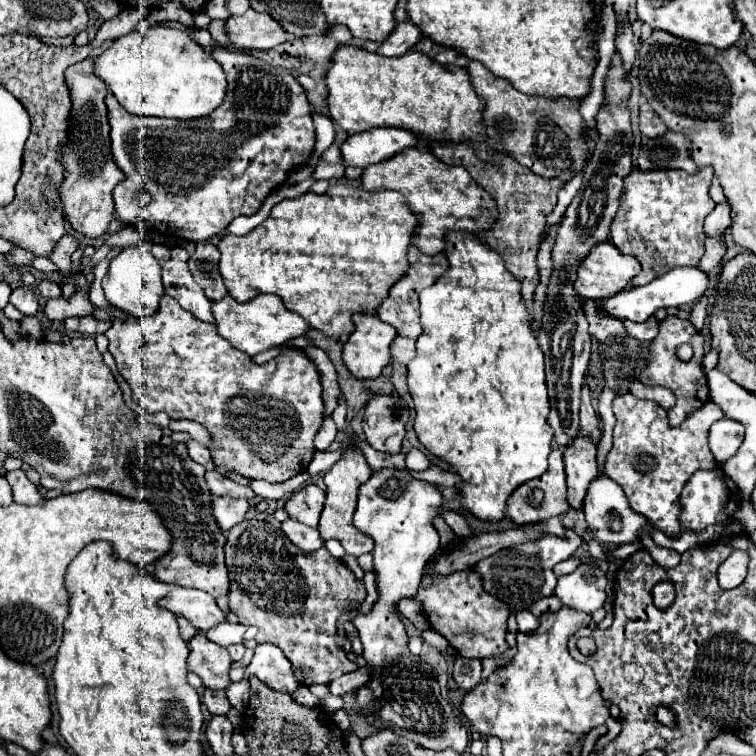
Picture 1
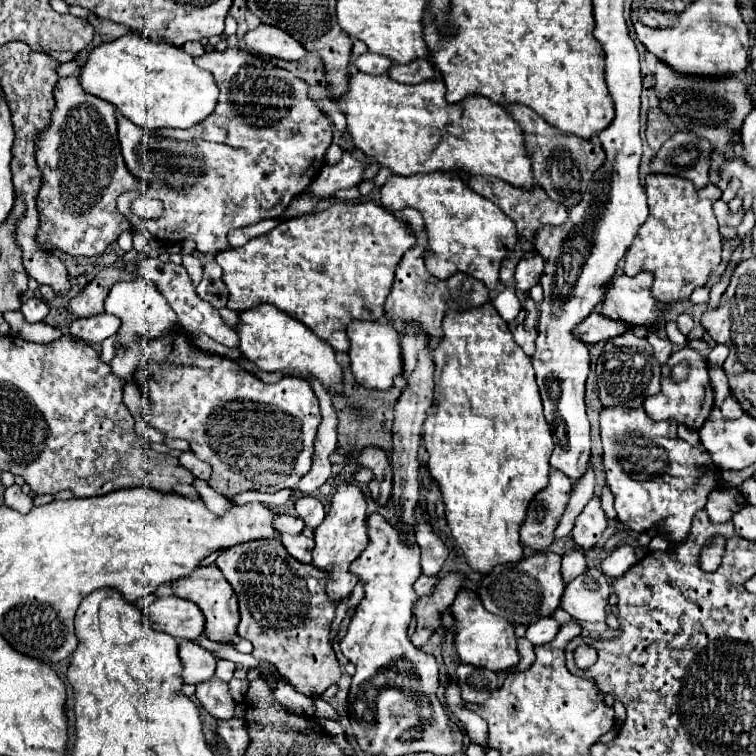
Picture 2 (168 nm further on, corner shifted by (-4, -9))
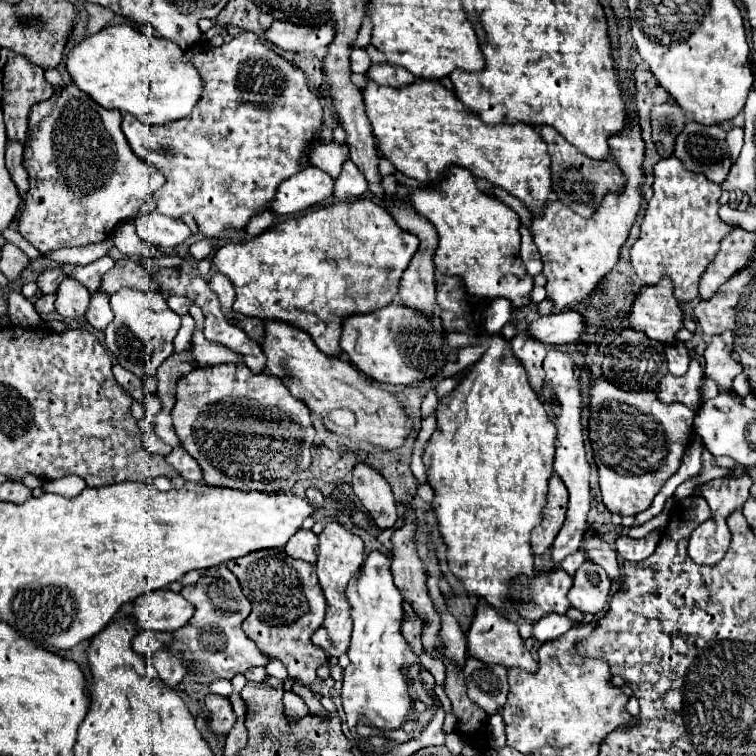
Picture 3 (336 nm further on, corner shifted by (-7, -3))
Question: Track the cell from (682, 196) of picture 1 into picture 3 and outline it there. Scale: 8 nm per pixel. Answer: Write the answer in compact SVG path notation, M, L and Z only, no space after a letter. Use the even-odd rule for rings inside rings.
M675 156L659 160L653 172L653 196L647 202L641 236L631 248L631 266L645 284L657 284L661 276L669 276L673 280L675 298L679 302L689 302L697 296L701 274L713 262L721 240L733 226L721 222L717 214L721 186L707 180L705 174L685 170Z

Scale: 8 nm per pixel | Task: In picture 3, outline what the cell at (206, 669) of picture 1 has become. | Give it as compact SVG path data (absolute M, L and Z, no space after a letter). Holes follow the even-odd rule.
M207 694L205 704L207 704L207 712L209 712L211 730L215 734L227 734L237 720L229 698L219 696L219 694Z

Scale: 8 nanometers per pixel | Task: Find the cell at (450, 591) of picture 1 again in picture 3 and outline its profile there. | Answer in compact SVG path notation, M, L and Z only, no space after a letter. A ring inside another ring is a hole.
M477 606L473 624L467 632L467 652L469 652L469 656L479 658L481 662L487 662L487 664L501 664L505 668L517 666L517 668L523 668L529 672L537 670L537 662L533 660L531 652L523 644L523 638L519 636L519 626L513 620L501 616L491 606Z

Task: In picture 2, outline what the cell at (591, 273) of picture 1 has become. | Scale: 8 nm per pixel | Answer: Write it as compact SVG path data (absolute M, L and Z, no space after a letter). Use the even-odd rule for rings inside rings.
M642 272L634 278L620 274L606 288L606 296L602 302L602 314L612 320L622 320L632 328L642 326L648 332L660 328L664 310L658 300L652 296L654 276L650 272Z

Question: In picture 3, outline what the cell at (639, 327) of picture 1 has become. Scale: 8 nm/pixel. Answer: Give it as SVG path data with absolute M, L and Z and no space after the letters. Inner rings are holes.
M667 344L665 346L665 356L667 356L667 362L669 362L669 372L673 376L683 376L687 372L687 366L689 366L689 352L685 348L685 344Z

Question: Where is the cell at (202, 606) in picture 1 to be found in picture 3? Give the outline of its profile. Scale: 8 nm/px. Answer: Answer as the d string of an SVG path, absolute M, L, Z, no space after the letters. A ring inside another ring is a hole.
M149 590L135 600L133 618L145 630L175 632L193 618L195 606L189 604L179 592Z

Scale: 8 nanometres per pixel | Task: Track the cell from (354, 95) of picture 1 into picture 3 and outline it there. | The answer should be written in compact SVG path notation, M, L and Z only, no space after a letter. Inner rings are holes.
M369 80L363 90L363 102L381 154L405 176L415 178L419 182L433 182L439 180L451 164L459 164L469 168L475 178L485 178L491 184L501 186L509 194L517 196L531 214L541 214L541 210L545 208L547 194L551 192L549 154L547 154L547 144L543 142L543 138L533 126L527 126L523 122L485 126L477 118L477 114L467 110L457 100L457 96L451 90L447 90L441 82L435 80L417 80L401 88L379 86L373 80Z

